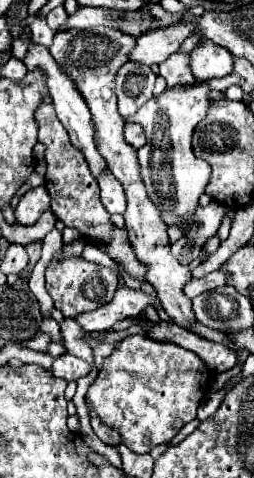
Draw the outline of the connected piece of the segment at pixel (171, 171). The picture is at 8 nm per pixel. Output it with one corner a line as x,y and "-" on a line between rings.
195,83
185,89
167,89
161,95
149,99
133,117
127,119
143,125
147,133
147,143
137,153
147,193
159,207
163,221
167,225
179,225
183,231
183,219
193,215
199,205
197,201
211,177
211,167
203,159
197,159
191,149
193,129
201,117
205,117
211,105
207,93
209,89
205,83

